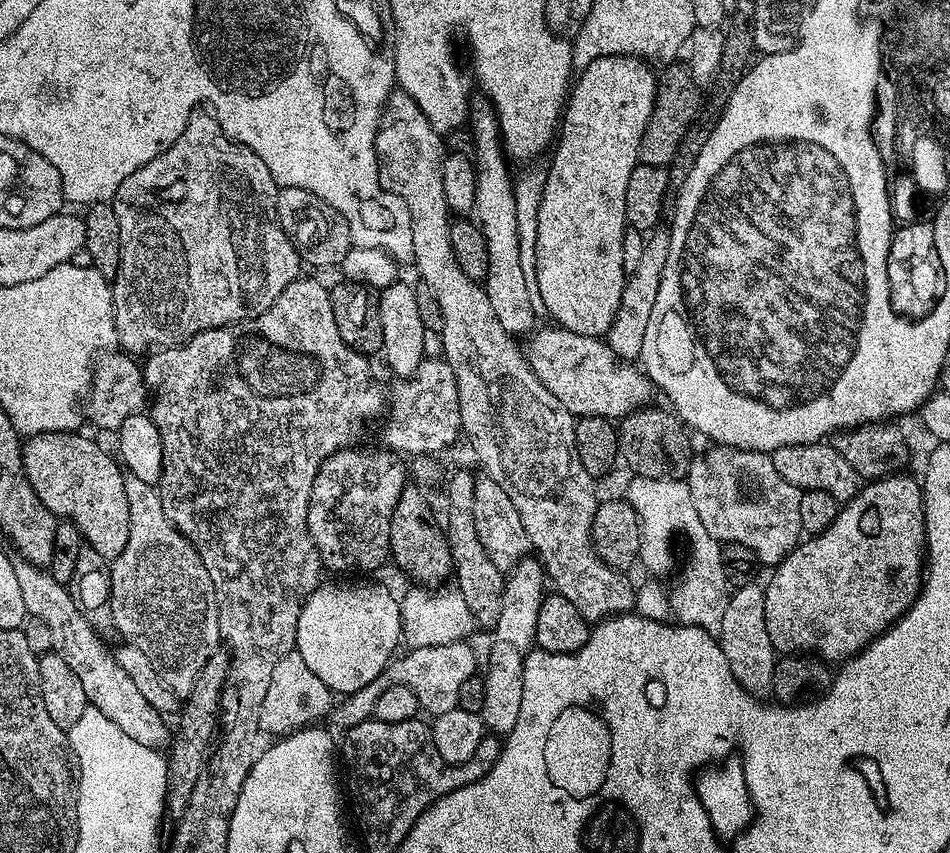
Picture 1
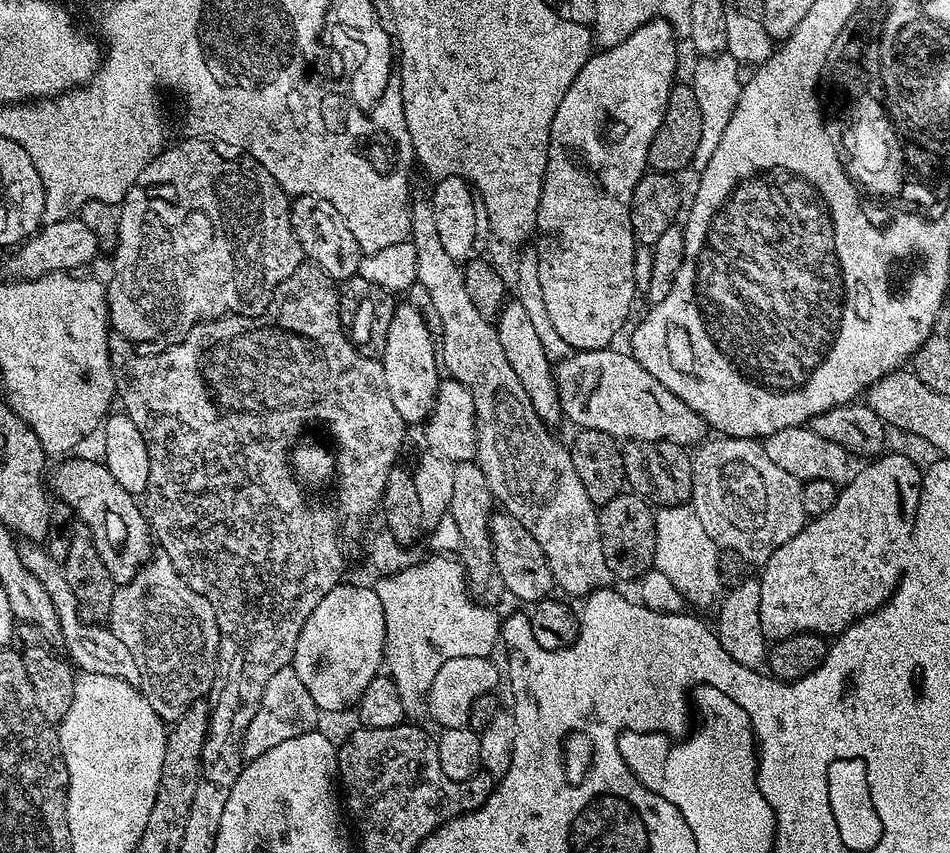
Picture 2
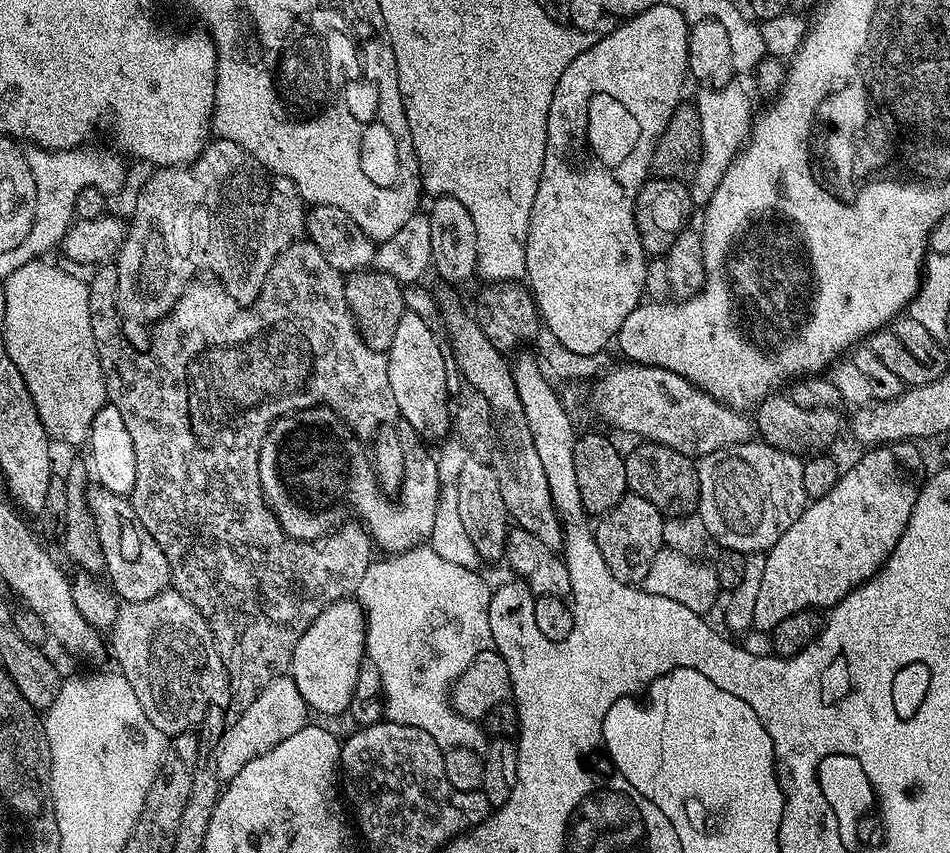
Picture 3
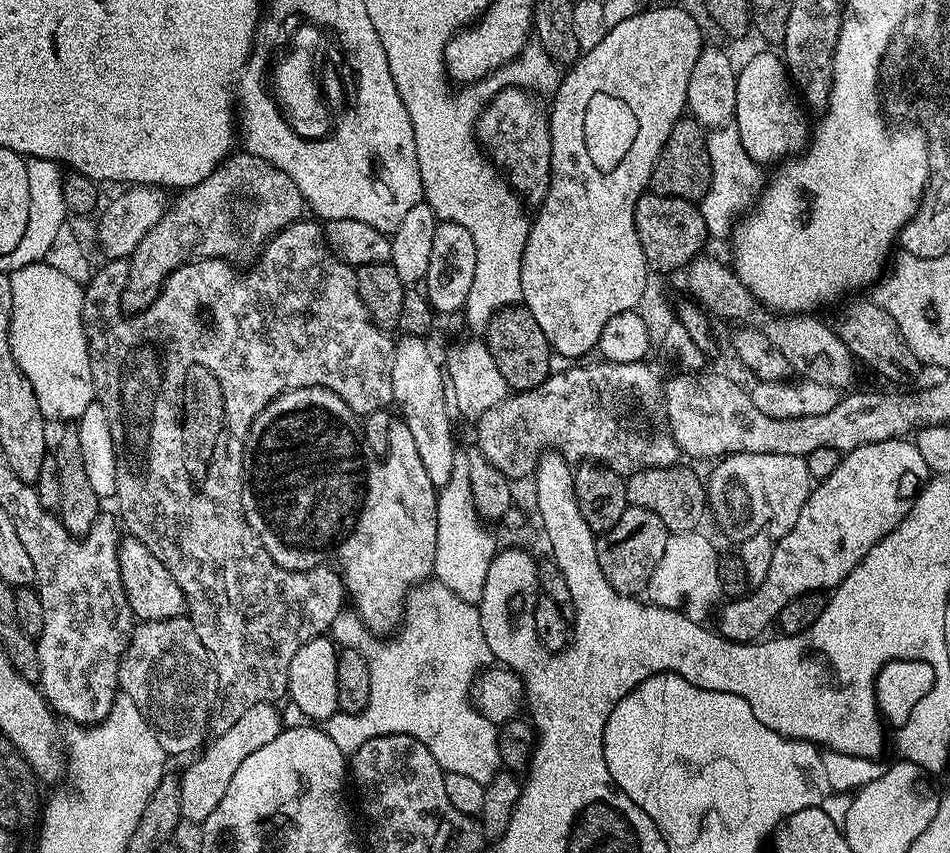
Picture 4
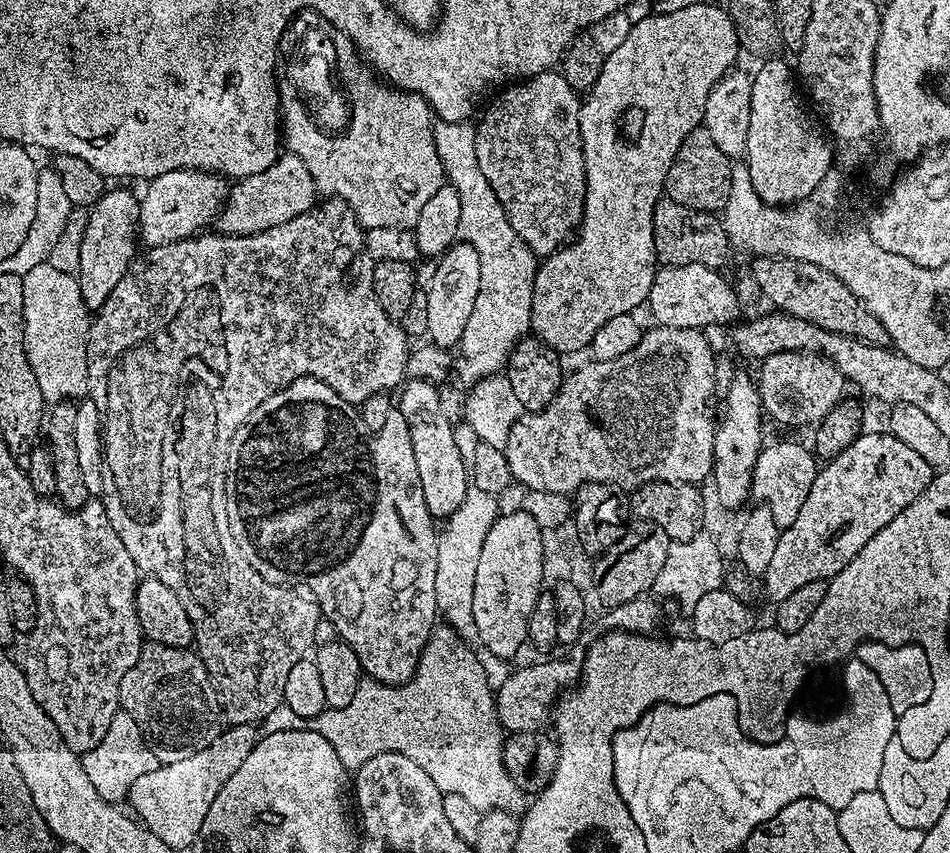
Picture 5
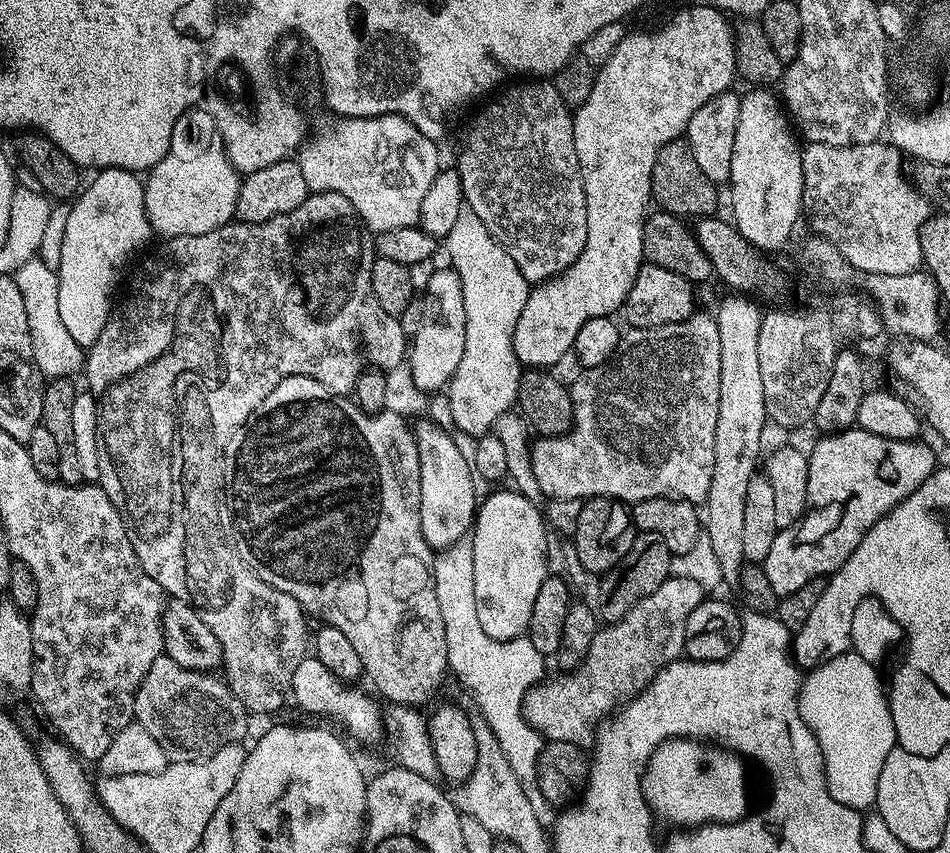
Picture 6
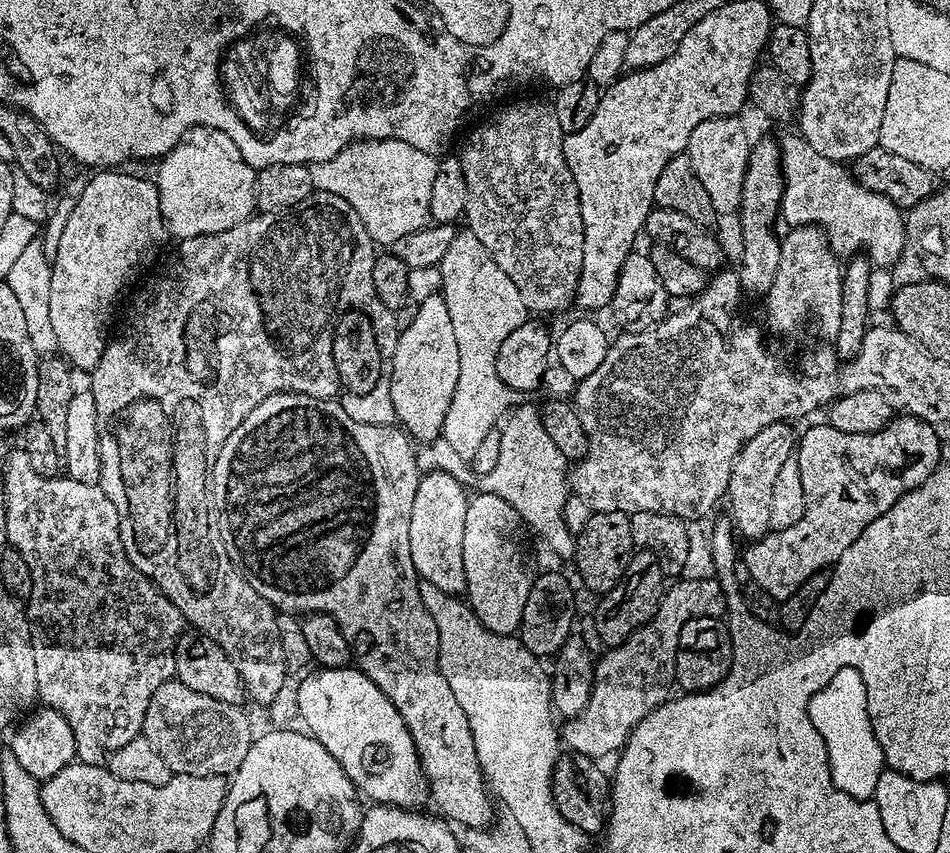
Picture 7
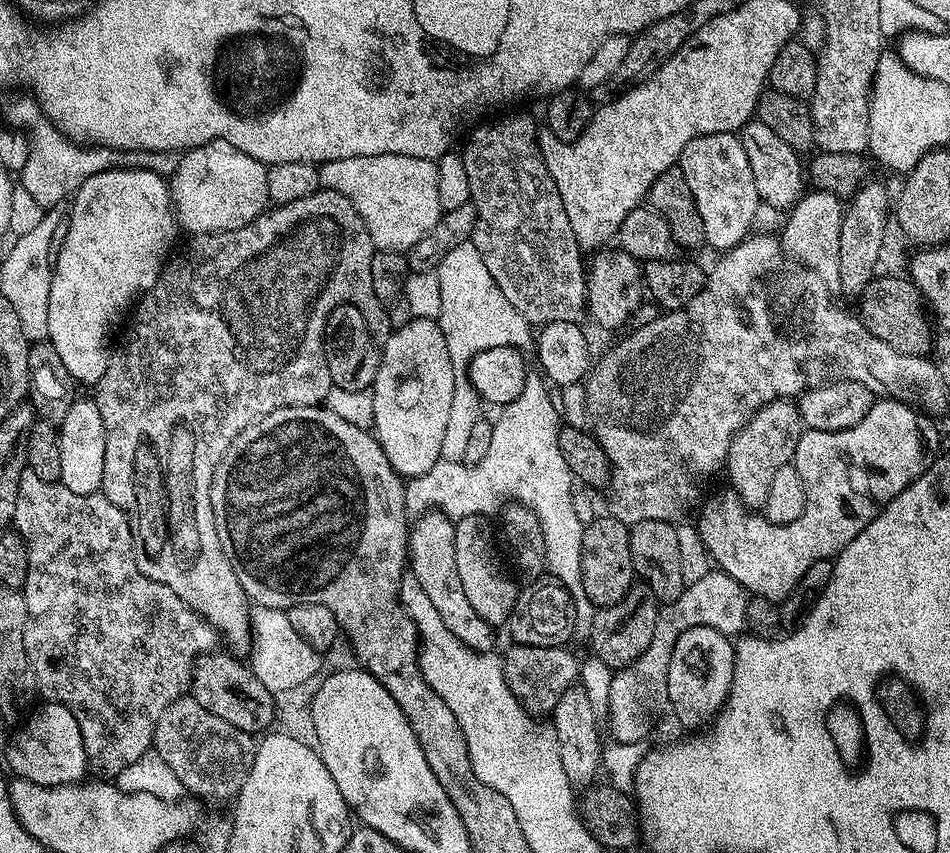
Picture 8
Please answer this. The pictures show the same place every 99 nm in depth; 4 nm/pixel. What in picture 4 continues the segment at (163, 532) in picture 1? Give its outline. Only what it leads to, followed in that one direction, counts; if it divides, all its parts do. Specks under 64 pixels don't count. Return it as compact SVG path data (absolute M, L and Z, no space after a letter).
M187 615L169 620L146 620L133 627L128 648L120 660L118 688L148 719L169 757L183 752L195 753L209 739L208 723L212 720L212 707L218 704L222 681L216 675L209 645L198 638L196 627Z

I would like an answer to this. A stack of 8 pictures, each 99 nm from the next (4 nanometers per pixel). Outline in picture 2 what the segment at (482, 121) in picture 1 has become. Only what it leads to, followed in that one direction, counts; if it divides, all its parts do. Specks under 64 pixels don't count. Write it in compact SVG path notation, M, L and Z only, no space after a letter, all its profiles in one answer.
M515 298L509 299L499 309L494 320L498 342L502 342L502 351L514 366L514 372L518 374L518 380L522 382L522 388L530 398L534 410L546 422L560 420L560 399L556 389L556 378L554 375L554 364L546 358L546 352L542 350L542 342L538 339L538 333L534 330L528 311L522 306L522 302Z

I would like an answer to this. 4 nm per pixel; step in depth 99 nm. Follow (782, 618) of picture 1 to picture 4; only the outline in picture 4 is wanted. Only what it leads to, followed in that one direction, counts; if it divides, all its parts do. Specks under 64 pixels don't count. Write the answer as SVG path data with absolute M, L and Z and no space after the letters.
M900 439L858 444L841 455L838 470L813 487L806 498L806 506L802 506L802 514L798 514L798 522L794 522L785 536L776 540L774 559L770 562L770 570L766 570L766 578L762 578L762 582L747 594L727 601L728 605L720 612L719 635L733 642L752 642L763 637L763 632L773 627L777 614L786 602L807 592L836 589L852 573L854 566L866 558L870 549L896 529L898 522L902 522L911 510L917 492L930 479L930 469L926 462L922 462L922 454L918 454L915 443L911 439Z

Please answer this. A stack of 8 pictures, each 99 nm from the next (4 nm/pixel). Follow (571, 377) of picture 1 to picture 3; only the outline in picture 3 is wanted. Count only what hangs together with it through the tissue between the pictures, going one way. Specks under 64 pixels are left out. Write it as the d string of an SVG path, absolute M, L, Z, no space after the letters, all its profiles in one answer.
M620 362L592 386L592 408L606 423L624 432L633 432L641 441L665 444L693 458L726 446L744 444L754 436L753 421L749 417L747 420L743 411L715 400L689 380L665 368Z

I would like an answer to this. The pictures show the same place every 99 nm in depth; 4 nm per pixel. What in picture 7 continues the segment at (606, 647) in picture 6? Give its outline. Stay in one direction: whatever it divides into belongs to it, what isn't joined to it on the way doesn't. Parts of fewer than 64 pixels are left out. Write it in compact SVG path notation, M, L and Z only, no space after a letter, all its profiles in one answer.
M687 578L669 587L660 598L656 613L633 630L626 642L609 647L604 657L597 659L592 674L592 689L586 706L575 718L562 724L562 744L565 749L583 756L601 758L619 753L628 736L654 710L669 699L668 687L673 687L676 675L676 651L680 649L682 626L699 616L723 617L726 612L724 591L715 578Z

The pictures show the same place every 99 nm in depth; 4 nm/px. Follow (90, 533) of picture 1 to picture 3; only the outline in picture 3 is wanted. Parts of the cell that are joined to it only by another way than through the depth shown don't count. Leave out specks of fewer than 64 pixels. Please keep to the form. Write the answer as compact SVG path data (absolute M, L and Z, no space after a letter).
M99 486L89 487L87 497L94 522L98 526L98 534L102 538L104 572L112 591L121 601L129 603L146 602L146 598L154 598L159 592L165 591L172 579L166 554L162 546L154 542L150 530L146 530L146 526L142 526L136 517L131 499Z

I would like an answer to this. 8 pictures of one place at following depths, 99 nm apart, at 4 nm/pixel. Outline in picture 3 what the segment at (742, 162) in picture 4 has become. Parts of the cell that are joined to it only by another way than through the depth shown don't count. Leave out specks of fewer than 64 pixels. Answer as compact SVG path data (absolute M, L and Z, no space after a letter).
M733 82L721 88L701 91L701 96L694 100L698 118L702 118L702 162L690 181L692 203L703 206L710 202L712 192L718 188L718 182L726 174L741 148L748 143L748 133L752 129L754 111L748 92L739 82Z

